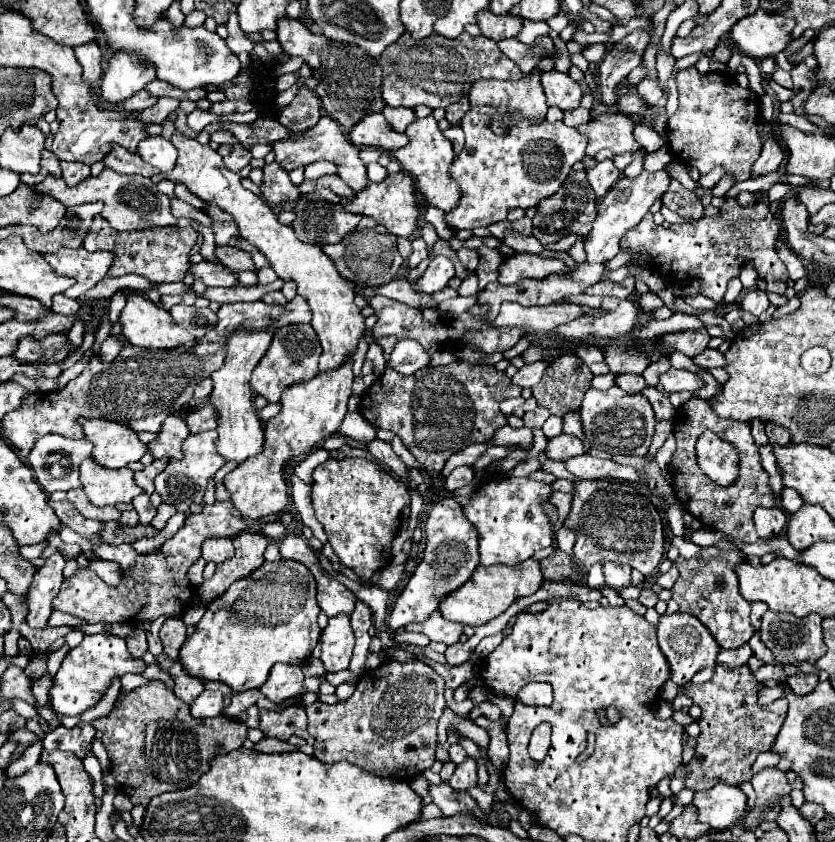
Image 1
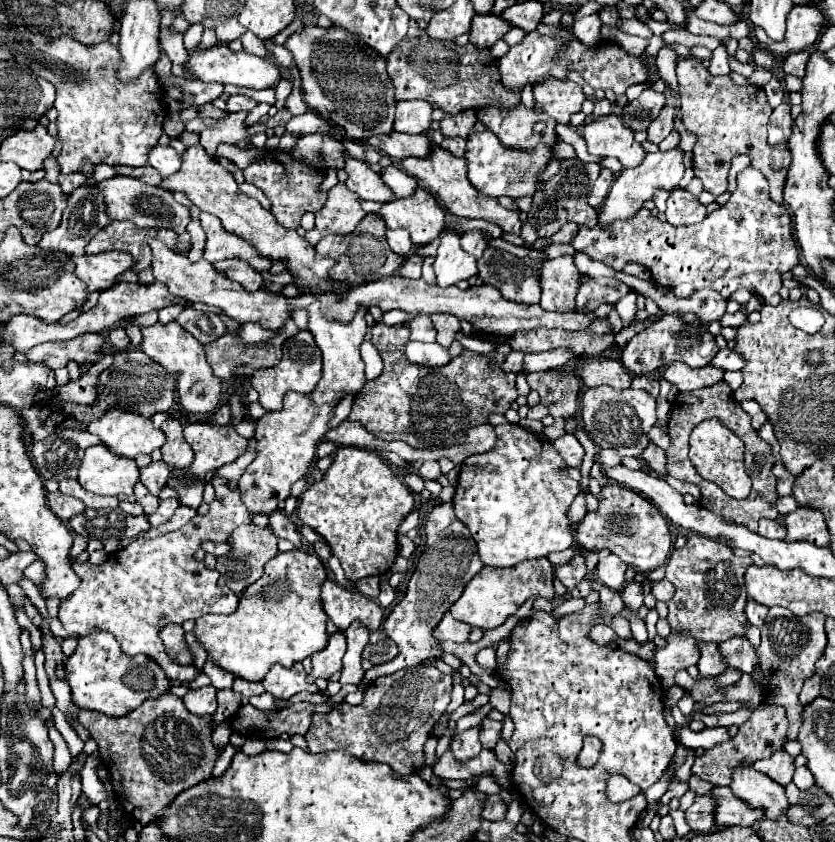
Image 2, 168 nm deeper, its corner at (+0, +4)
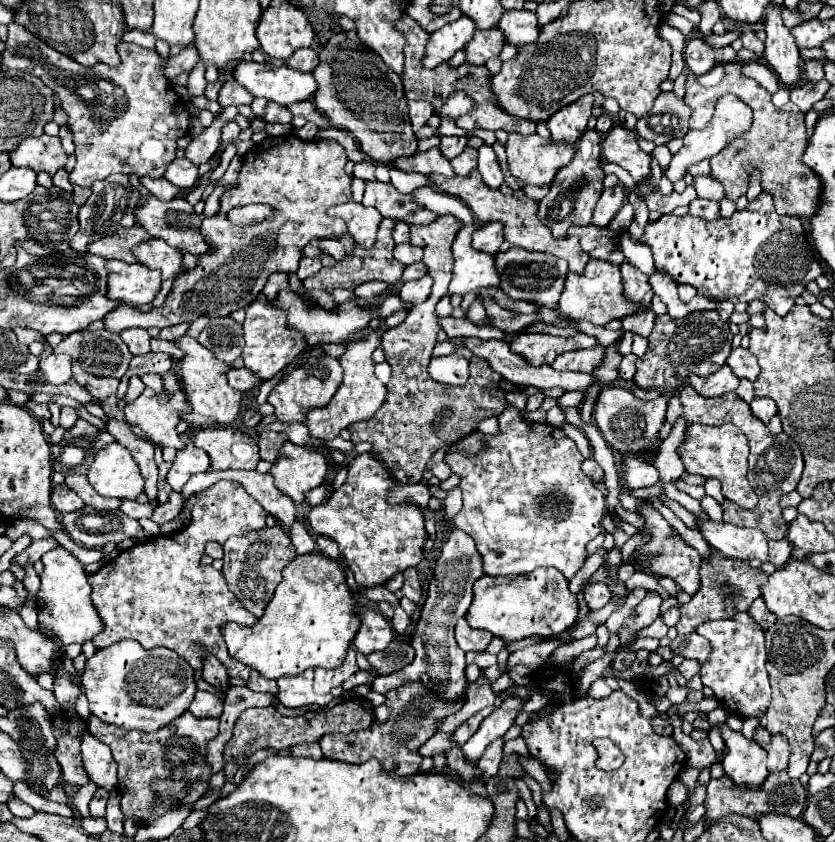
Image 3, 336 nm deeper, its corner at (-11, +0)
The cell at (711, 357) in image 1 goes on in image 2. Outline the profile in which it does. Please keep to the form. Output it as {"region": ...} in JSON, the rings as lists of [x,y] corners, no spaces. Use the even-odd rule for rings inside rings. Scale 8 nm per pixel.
{"region":[[[723,348],[723,350],[719,350],[717,356],[711,360],[711,366],[723,368],[723,370],[743,370],[745,360],[743,360],[743,356],[737,354],[735,350]]]}

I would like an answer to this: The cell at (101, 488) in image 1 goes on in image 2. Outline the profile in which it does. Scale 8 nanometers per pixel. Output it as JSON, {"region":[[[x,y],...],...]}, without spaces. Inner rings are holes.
{"region":[[[97,444],[85,450],[79,466],[79,484],[99,496],[133,494],[133,486],[139,478],[135,460],[113,454],[105,444]]]}

